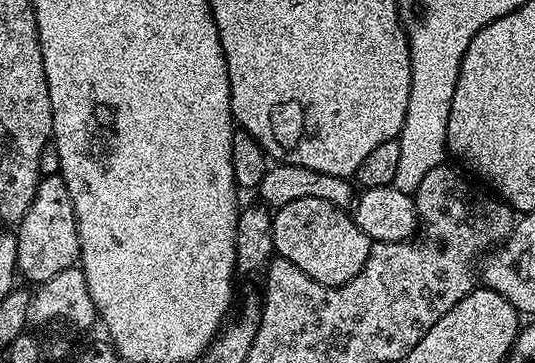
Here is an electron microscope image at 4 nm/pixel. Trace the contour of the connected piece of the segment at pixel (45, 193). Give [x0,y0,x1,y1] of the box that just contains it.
[16,177,80,283]

